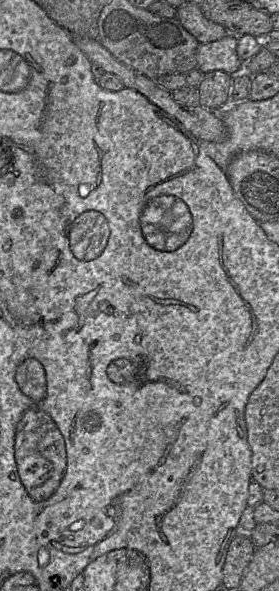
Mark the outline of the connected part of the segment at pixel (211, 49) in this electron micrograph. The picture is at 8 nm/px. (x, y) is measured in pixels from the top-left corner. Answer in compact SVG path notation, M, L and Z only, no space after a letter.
M227 34L222 39L200 44L197 49L197 69L203 74L223 71L234 76L244 71L244 63L237 55L238 37Z

